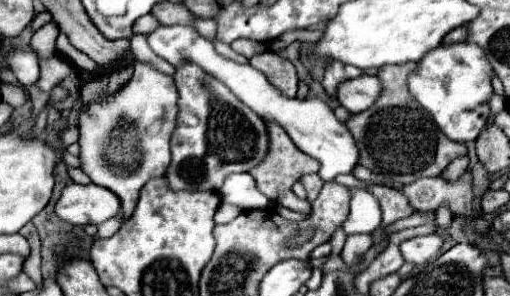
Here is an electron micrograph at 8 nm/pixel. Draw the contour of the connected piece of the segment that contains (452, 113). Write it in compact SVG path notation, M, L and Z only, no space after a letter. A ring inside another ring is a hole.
M450 43L430 49L418 67L408 75L408 89L412 97L434 117L440 131L452 141L474 141L486 127L490 113L488 101L494 93L492 77L494 69L488 63L484 49L474 43Z

